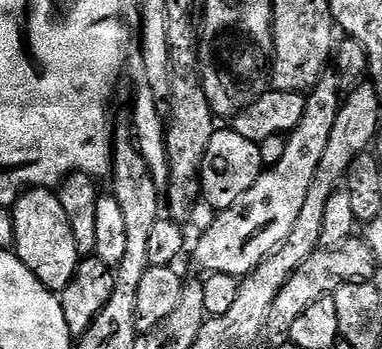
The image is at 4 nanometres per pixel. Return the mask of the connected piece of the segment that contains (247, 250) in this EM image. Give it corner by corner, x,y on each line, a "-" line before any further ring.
333,74
323,75
318,85
310,89
300,122
286,136
284,154
280,162
269,165
256,182
256,186
252,186
248,194
236,198
232,206
217,213
212,226
208,226
199,235
202,237
199,238
198,245
194,248
194,260
203,268
203,273
219,272
220,274
232,274
239,278
247,276
254,267
262,263
267,256
271,256
286,241
288,234
292,234
292,226
296,226
296,218
300,218
304,198
308,198
308,186
312,186
312,177
316,175
316,166
320,166
320,157
324,155
324,149
328,146
328,137
332,135
332,126
336,122
336,114
342,102
338,78

